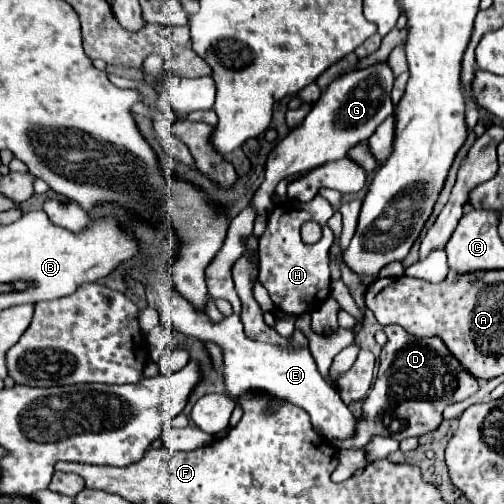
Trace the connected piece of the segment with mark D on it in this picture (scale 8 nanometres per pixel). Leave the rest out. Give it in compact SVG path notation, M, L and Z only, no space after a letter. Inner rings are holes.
M400 325L384 327L388 337L380 353L380 371L372 391L364 401L364 419L356 435L348 441L336 441L340 449L360 449L370 441L370 435L392 439L422 437L442 423L442 413L448 405L472 397L480 389L480 381L462 369L462 363L442 345L440 337L414 337Z

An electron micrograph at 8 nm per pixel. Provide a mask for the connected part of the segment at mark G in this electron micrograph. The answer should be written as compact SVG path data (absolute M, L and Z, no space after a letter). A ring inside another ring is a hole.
M388 63L370 65L362 71L346 73L340 79L332 81L328 89L320 95L320 99L314 103L306 119L294 129L290 129L288 135L280 139L268 155L264 181L250 201L250 205L254 205L256 215L270 213L272 193L282 179L296 173L304 173L308 169L316 169L328 161L338 161L346 157L354 145L370 139L374 135L374 129L394 111L394 105L390 101L392 83L394 77Z

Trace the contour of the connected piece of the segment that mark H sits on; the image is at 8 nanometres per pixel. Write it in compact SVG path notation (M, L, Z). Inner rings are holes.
M316 195L312 201L284 201L272 209L268 217L268 227L260 237L260 275L258 281L268 289L272 303L288 315L312 313L330 295L330 245L334 235L326 225L334 215L330 203ZM306 221L316 221L322 227L322 239L318 243L304 243L300 237L300 227Z

